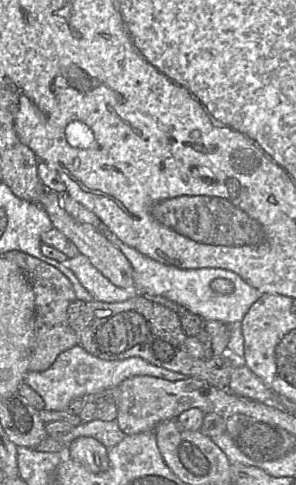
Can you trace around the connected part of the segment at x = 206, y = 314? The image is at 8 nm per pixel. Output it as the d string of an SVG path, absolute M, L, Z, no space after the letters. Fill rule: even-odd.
M101 223L96 229L117 246L130 261L138 295L164 297L186 308L191 313L200 316L205 322L218 320L226 325L241 324L253 304L263 296L260 291L232 271L219 268L183 270L165 265L123 243L104 223ZM219 278L228 280L229 286L232 288L230 292L217 294L213 291L211 285L214 280Z

